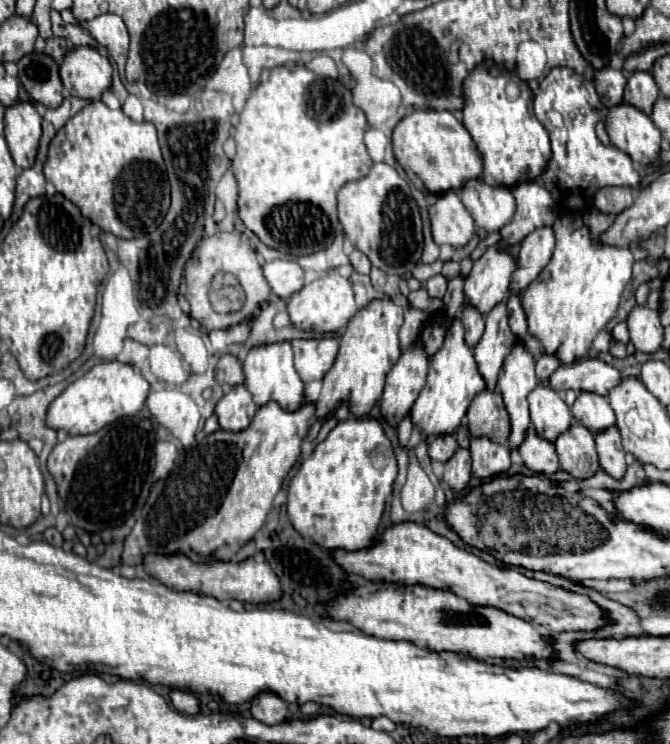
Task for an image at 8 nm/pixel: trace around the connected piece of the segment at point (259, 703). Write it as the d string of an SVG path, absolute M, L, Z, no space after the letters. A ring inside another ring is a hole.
M261 693L251 701L251 713L265 725L279 725L287 719L287 703L273 693Z

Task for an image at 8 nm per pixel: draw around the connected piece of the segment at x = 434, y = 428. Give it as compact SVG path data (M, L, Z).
M455 319L451 329L445 335L441 349L431 357L431 367L427 373L427 383L421 389L413 409L411 419L413 425L425 435L443 435L453 433L459 425L471 399L485 389L485 379L477 369L477 361L473 357L473 349L465 341L465 327L461 319Z

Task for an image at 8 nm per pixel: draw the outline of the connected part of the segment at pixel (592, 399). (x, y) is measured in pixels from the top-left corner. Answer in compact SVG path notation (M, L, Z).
M587 391L577 393L577 401L573 405L573 415L581 425L585 425L593 433L615 423L615 413L613 413L609 401L603 395L587 393Z

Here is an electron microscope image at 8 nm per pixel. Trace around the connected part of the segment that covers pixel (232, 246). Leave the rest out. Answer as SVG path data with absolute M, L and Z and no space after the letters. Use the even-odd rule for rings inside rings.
M215 233L211 237L201 239L201 245L195 247L193 257L185 263L185 281L187 281L185 299L189 301L189 307L191 307L191 319L199 321L207 329L219 329L219 327L229 327L233 323L239 323L253 307L257 307L261 301L265 301L271 295L271 287L269 287L269 283L265 281L265 277L261 273L261 265L257 263L255 251L251 247L247 247L233 233ZM217 271L231 271L233 275L237 275L237 279L239 279L245 295L247 295L245 307L237 315L231 315L231 317L229 315L217 315L211 309L211 303L207 299L207 291L209 291L209 281Z

